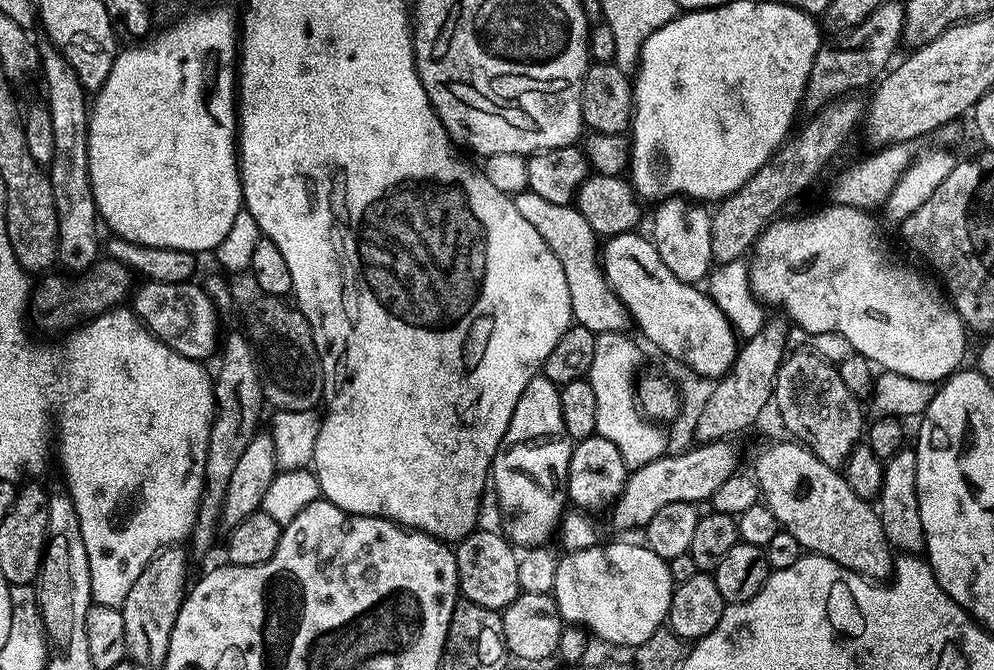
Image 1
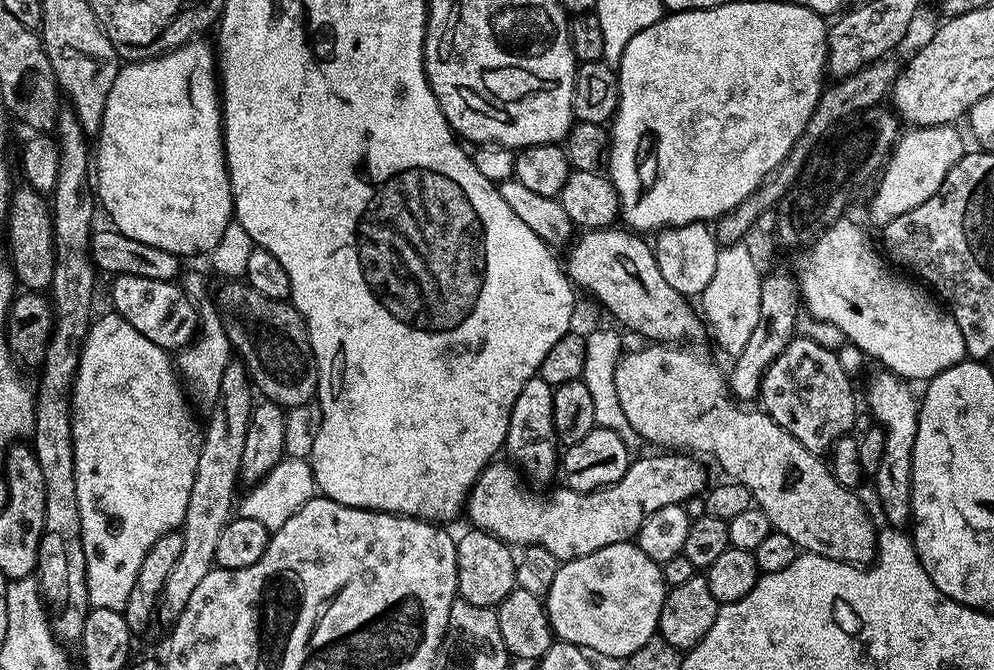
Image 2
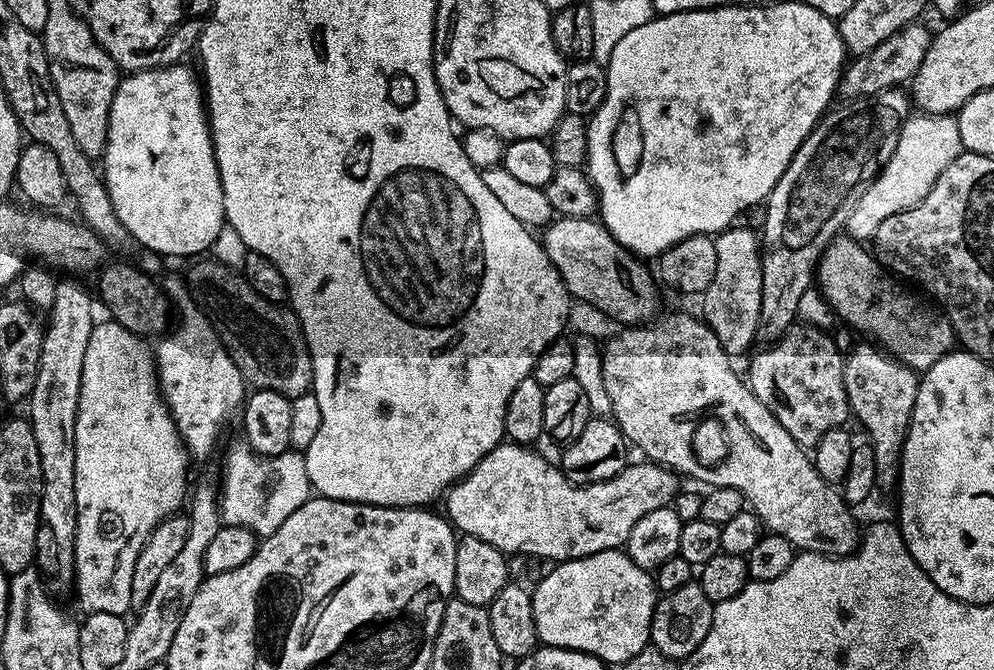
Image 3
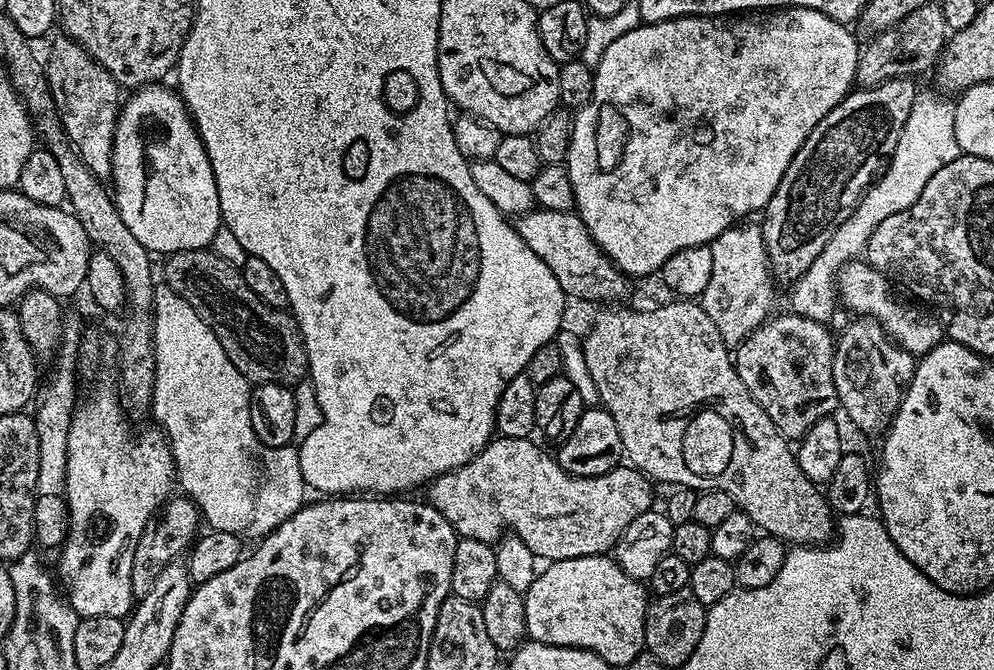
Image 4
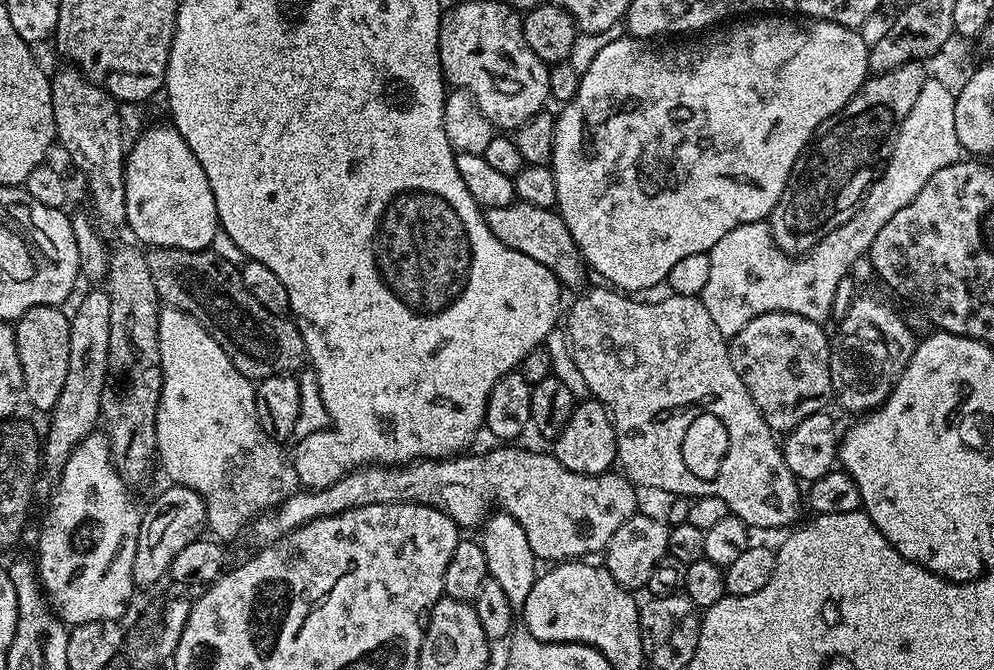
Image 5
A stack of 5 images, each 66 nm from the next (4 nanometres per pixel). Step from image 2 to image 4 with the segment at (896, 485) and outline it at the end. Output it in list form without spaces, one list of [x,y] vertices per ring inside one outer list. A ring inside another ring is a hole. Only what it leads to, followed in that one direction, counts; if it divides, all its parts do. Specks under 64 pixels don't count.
[[[853,319],[853,324],[835,341],[834,390],[848,420],[860,432],[879,437],[887,432],[902,402],[908,383],[914,378],[918,360],[897,344],[876,320]]]

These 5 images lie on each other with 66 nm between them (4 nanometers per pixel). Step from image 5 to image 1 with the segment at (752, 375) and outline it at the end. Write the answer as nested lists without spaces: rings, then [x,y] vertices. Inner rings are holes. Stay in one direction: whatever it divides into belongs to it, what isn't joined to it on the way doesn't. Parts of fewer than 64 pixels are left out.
[[[789,351],[780,364],[776,375],[776,385],[772,388],[772,400],[784,428],[789,432],[793,441],[799,442],[808,448],[826,466],[840,470],[843,469],[848,455],[861,443],[866,432],[866,419],[864,412],[860,409],[861,401],[850,389],[842,383],[842,374],[835,363],[831,364],[824,356],[816,352],[795,352]]]

